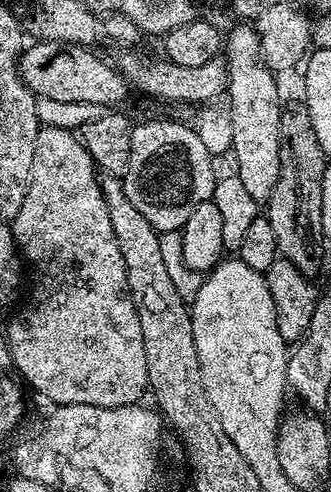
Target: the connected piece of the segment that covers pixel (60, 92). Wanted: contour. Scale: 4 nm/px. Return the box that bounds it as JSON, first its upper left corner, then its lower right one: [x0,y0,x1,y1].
[19,41,131,108]

